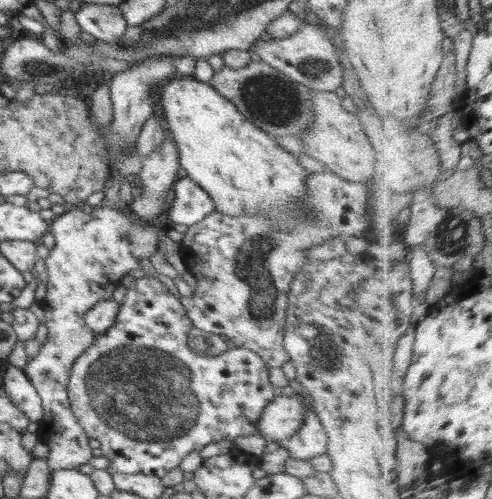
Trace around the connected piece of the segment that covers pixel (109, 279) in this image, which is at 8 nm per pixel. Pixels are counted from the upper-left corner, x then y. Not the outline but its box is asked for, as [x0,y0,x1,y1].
[23,206,158,470]

